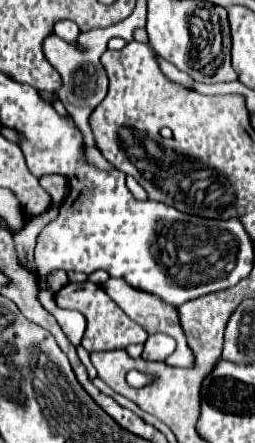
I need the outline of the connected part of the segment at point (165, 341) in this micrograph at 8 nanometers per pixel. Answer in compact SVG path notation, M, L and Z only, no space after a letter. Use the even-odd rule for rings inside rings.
M157 333L157 335L149 335L149 339L145 341L143 357L151 359L151 361L155 361L155 359L161 361L161 359L167 359L173 351L175 351L175 339L169 335Z

